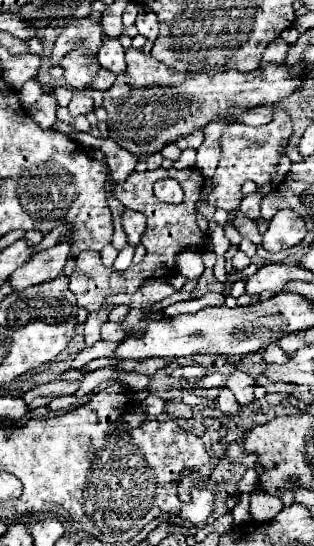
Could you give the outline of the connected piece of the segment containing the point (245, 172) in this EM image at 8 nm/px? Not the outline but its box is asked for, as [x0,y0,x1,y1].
[208,107,292,209]

